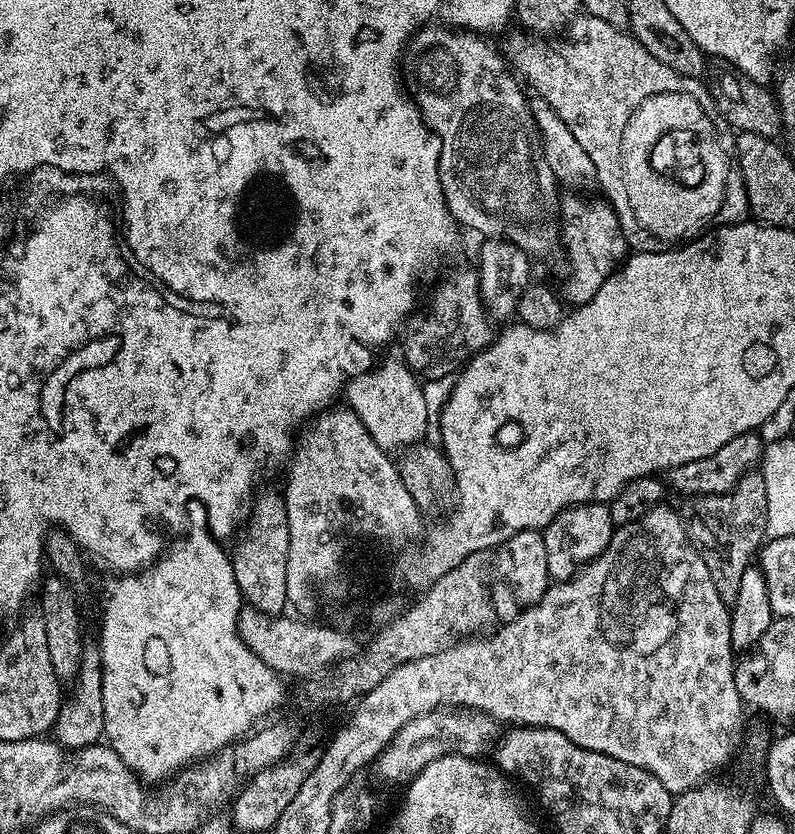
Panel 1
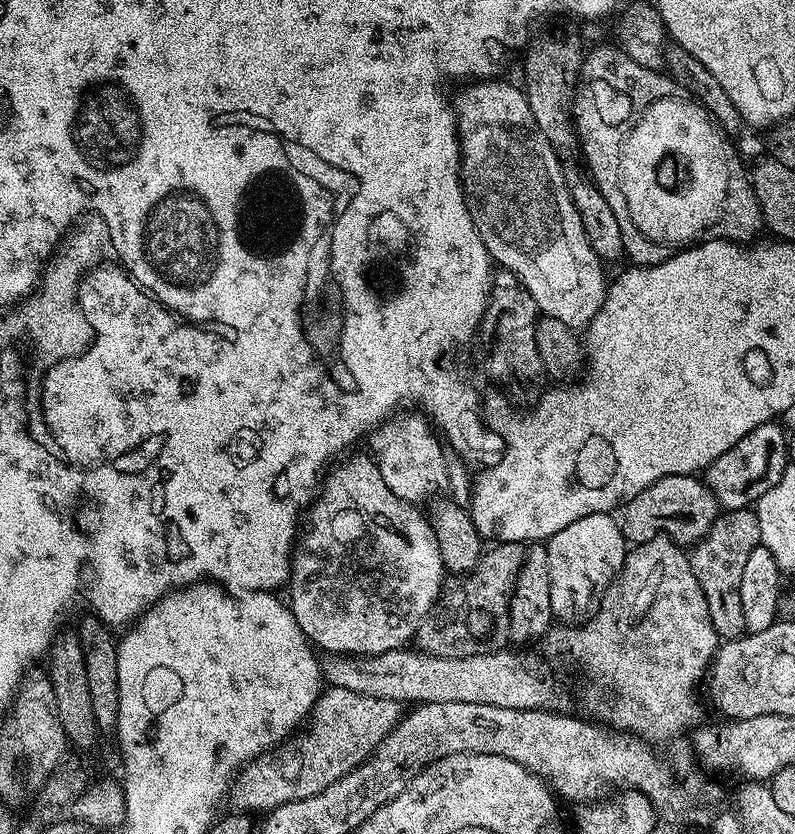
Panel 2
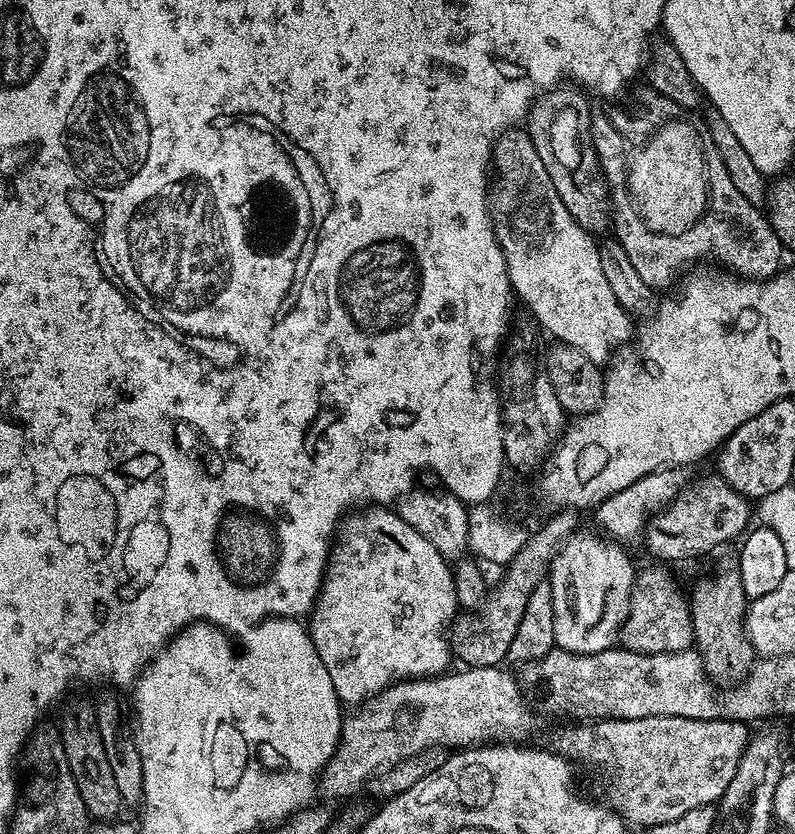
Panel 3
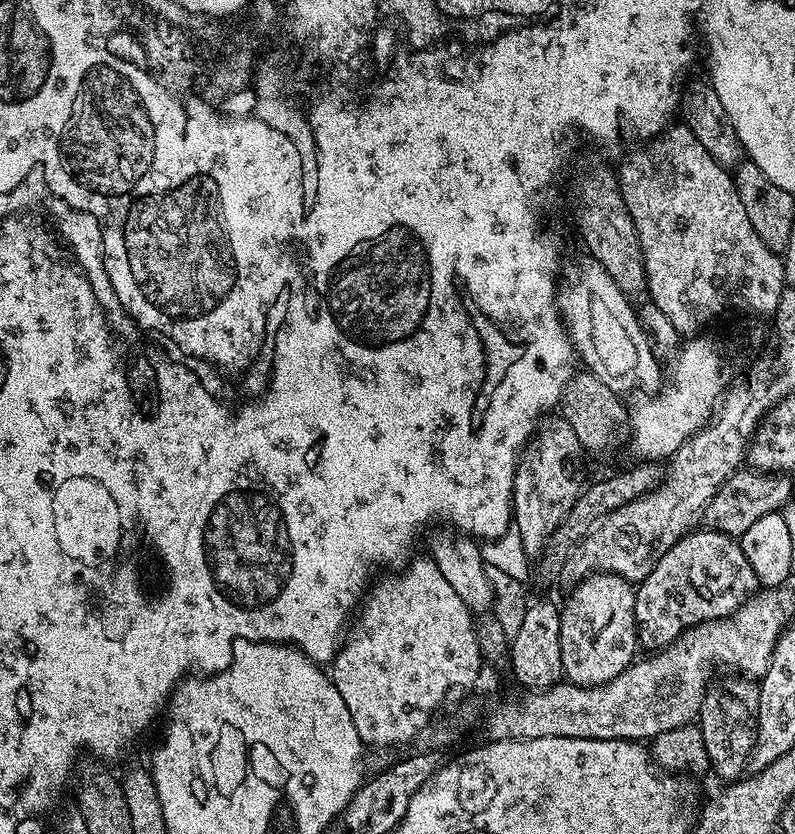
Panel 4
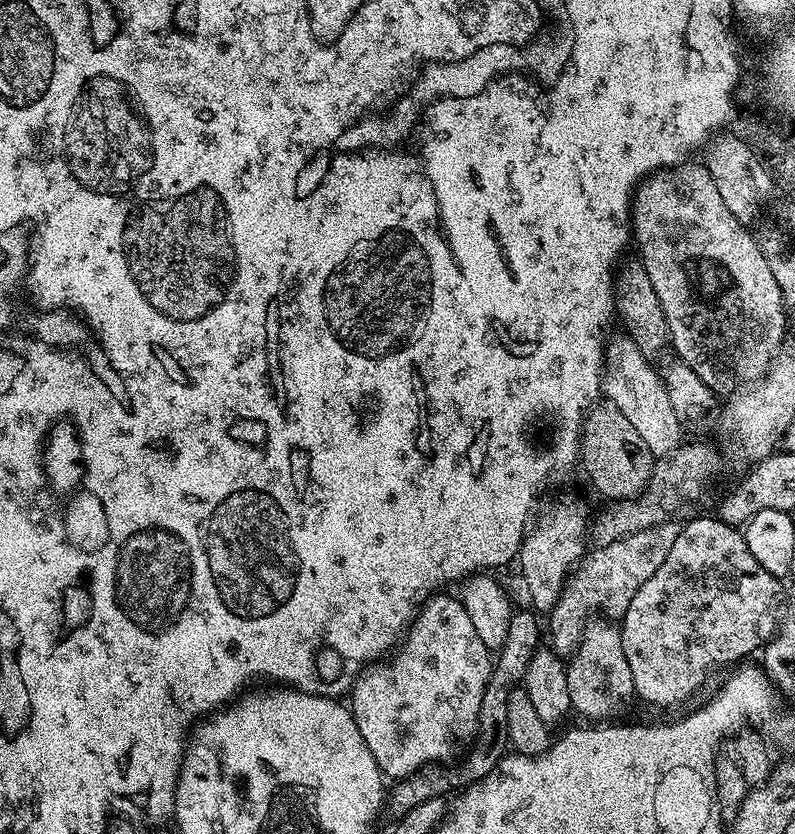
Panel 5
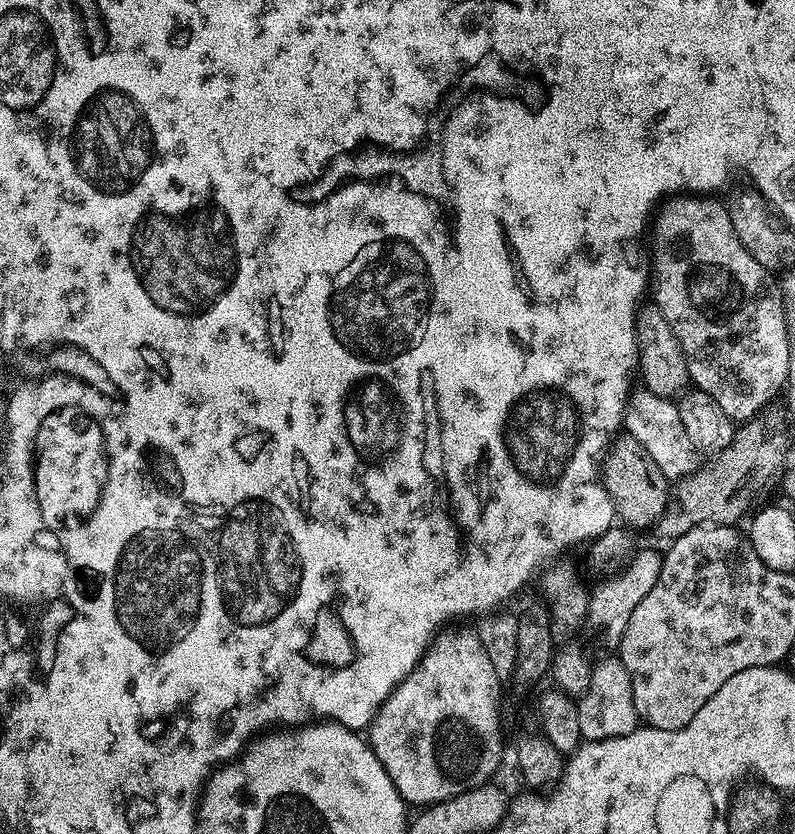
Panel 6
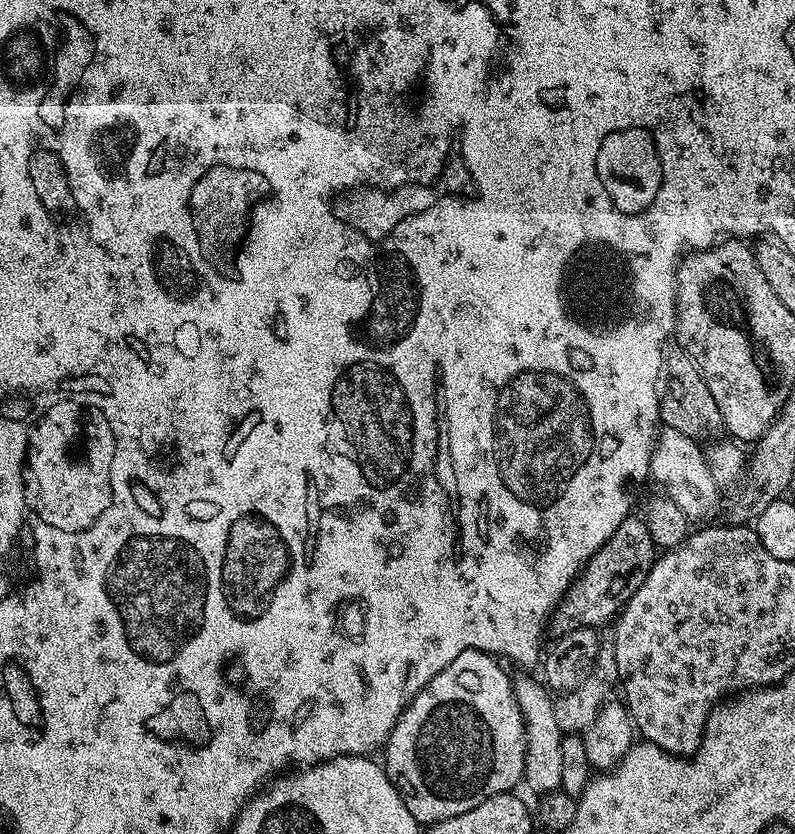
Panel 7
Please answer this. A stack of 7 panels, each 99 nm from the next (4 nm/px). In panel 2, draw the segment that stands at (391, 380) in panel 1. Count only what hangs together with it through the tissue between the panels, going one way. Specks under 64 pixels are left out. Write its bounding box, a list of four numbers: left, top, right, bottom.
[370,415,450,506]

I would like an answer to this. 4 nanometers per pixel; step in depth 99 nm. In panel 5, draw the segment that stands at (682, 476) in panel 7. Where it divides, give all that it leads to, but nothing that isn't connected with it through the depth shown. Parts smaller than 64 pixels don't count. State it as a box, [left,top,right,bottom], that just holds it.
[602,334,682,458]

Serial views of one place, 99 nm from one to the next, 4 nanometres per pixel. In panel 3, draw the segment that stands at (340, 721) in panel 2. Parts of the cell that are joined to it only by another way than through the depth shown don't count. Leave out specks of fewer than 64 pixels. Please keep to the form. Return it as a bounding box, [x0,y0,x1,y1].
[318,666,536,796]

